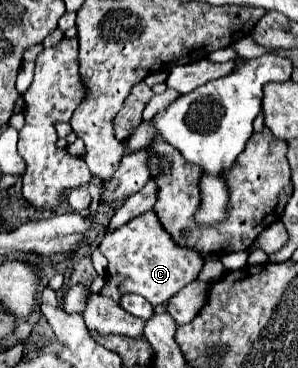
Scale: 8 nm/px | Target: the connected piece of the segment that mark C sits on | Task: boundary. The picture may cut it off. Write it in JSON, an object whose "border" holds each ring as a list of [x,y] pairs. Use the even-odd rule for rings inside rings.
{"border":[[[153,210],[133,218],[125,226],[117,228],[111,236],[105,236],[99,244],[101,254],[109,260],[107,266],[107,284],[101,288],[101,296],[107,296],[115,300],[117,304],[121,302],[121,296],[125,294],[139,294],[155,304],[169,300],[175,292],[179,292],[183,286],[193,282],[203,266],[203,258],[197,252],[191,252],[187,248],[179,248],[167,232],[163,232],[163,226],[159,224],[159,218],[155,216]],[[147,236],[155,236],[155,250],[147,248],[149,244],[145,242]],[[163,242],[163,244],[159,244]]]}

